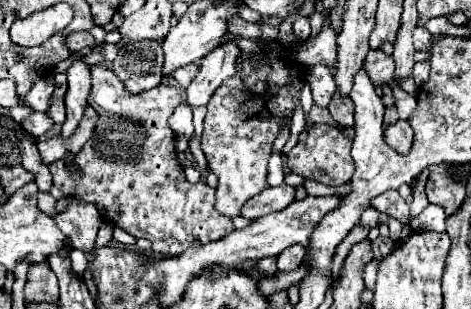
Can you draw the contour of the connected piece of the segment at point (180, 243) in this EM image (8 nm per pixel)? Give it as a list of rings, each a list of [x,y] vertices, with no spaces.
[[[104,64],[92,66],[90,70],[92,70],[92,90],[88,96],[88,104],[98,112],[98,124],[94,136],[82,146],[82,150],[74,158],[76,172],[72,172],[66,162],[50,164],[54,184],[66,196],[76,196],[84,202],[96,204],[104,222],[114,224],[136,238],[150,240],[154,244],[152,252],[160,256],[178,256],[192,246],[220,240],[226,234],[230,234],[234,230],[232,220],[226,220],[226,216],[222,216],[214,208],[216,190],[210,188],[206,182],[190,184],[184,176],[184,168],[176,158],[174,132],[168,126],[168,118],[180,104],[180,90],[170,82],[166,82],[152,90],[130,94],[126,92],[120,78]]]

